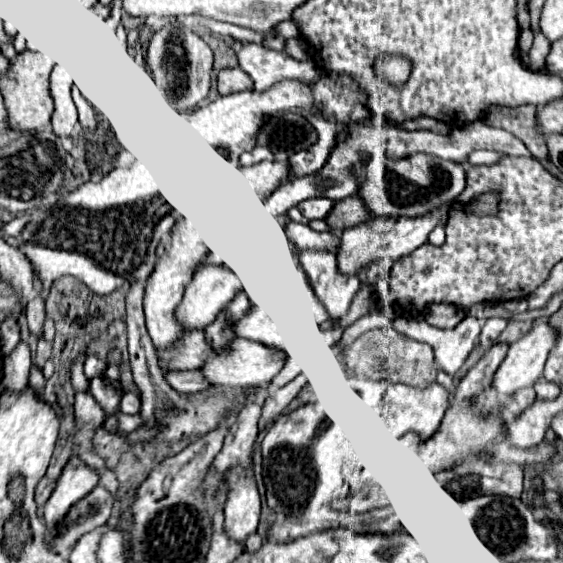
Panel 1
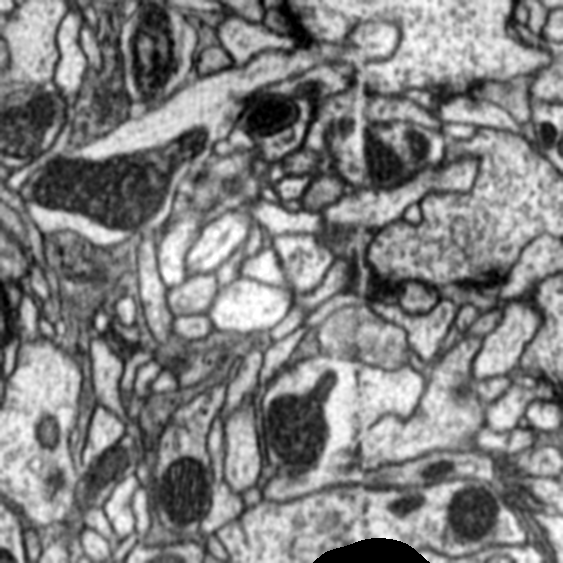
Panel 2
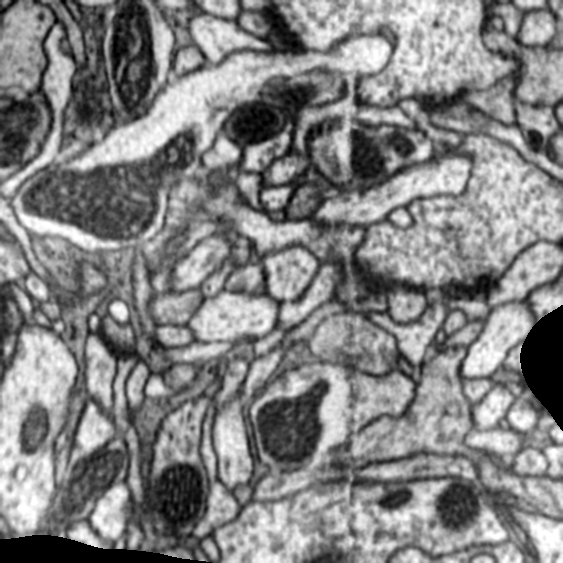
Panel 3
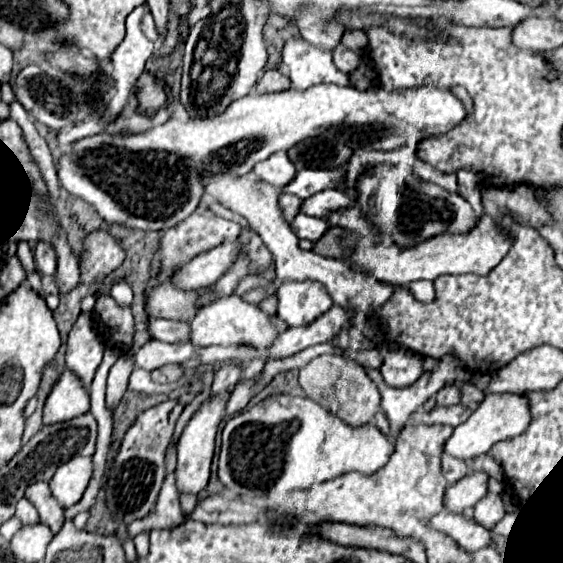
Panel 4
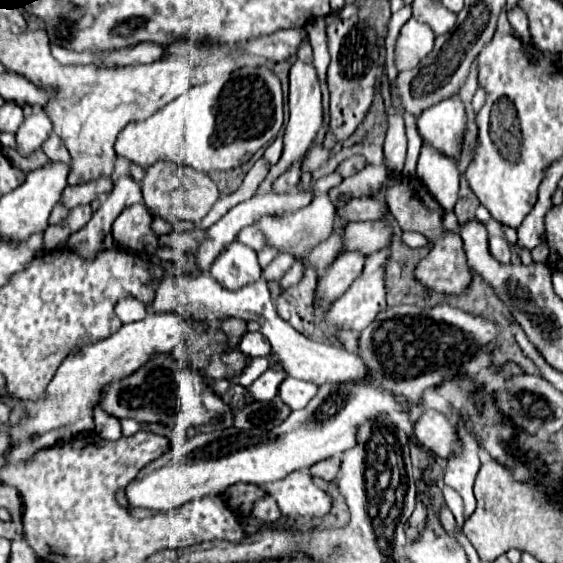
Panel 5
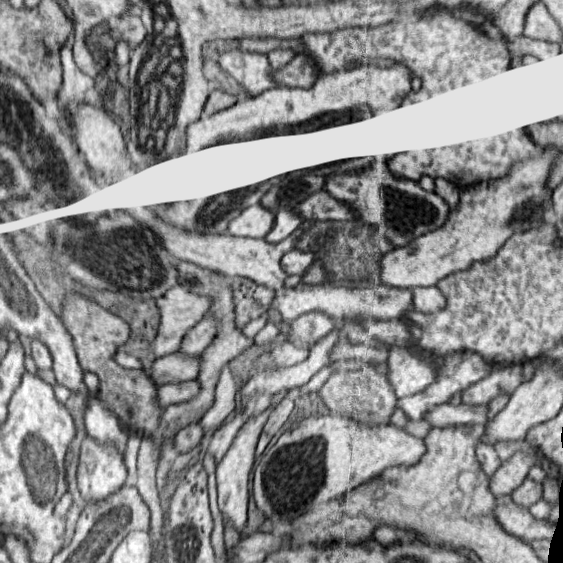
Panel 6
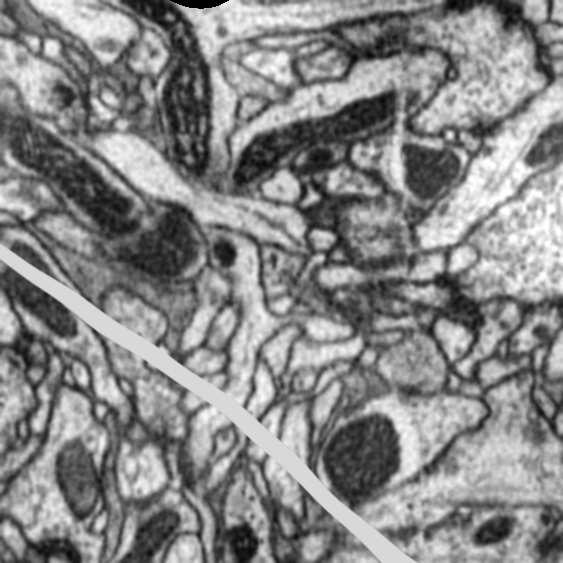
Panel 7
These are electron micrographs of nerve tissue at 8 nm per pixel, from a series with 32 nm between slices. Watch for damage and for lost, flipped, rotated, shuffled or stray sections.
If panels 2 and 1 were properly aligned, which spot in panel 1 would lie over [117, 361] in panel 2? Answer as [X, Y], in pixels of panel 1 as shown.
[100, 409]

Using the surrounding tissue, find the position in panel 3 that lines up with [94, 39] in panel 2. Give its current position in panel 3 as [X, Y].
[82, 44]

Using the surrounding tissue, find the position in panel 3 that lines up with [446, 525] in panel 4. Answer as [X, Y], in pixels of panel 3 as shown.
[484, 438]

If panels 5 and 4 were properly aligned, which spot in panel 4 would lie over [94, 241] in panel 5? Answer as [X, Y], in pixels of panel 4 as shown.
[441, 366]

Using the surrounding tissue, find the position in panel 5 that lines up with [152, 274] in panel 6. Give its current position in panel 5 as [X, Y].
[386, 336]

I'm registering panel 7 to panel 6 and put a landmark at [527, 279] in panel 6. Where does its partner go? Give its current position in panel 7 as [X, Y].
[552, 216]

